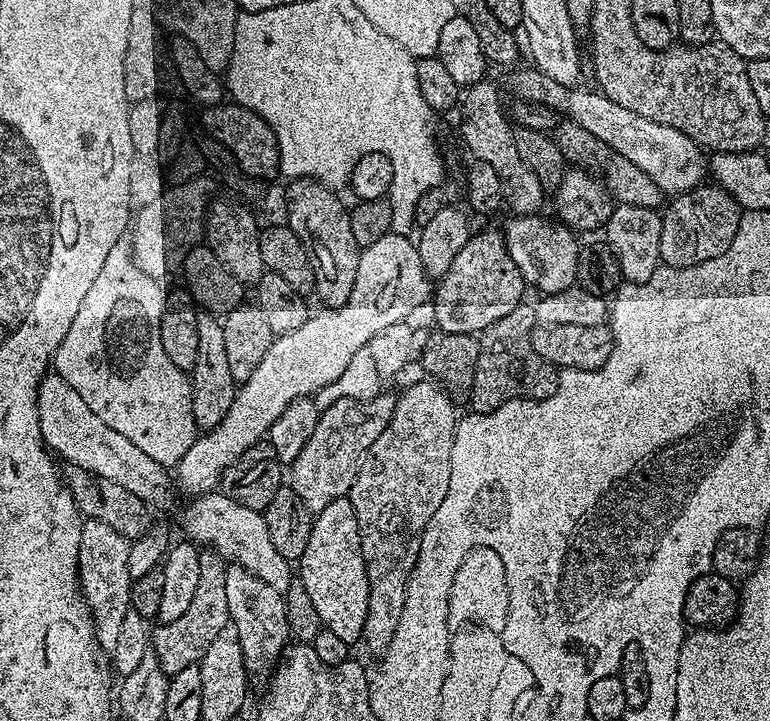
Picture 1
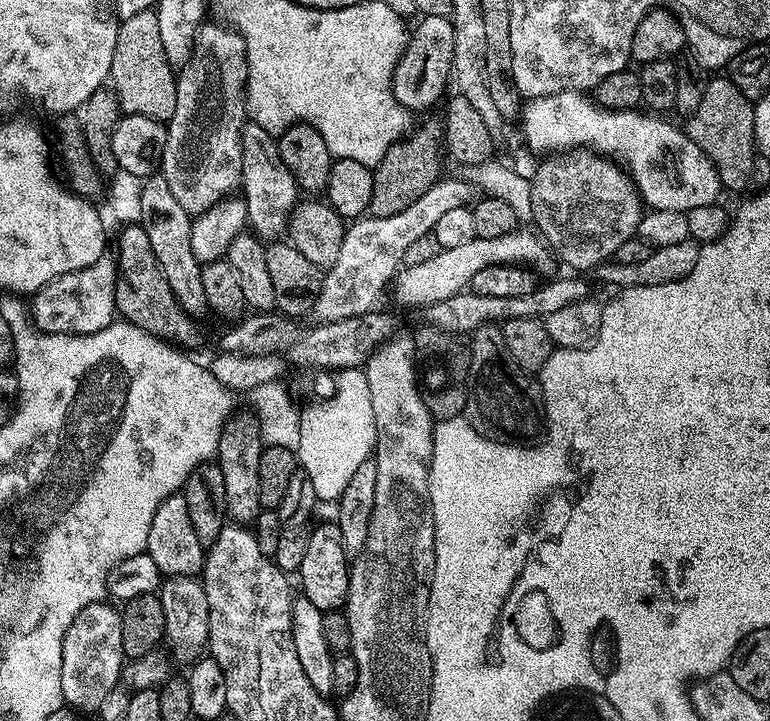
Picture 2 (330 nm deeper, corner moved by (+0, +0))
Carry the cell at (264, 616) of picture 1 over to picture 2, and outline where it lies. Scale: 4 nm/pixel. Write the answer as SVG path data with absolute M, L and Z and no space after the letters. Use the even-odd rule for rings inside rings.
M233 411L224 422L215 459L226 478L224 511L233 521L252 522L260 515L262 490L258 490L258 462L265 450L264 436L260 432L260 418L255 411Z

